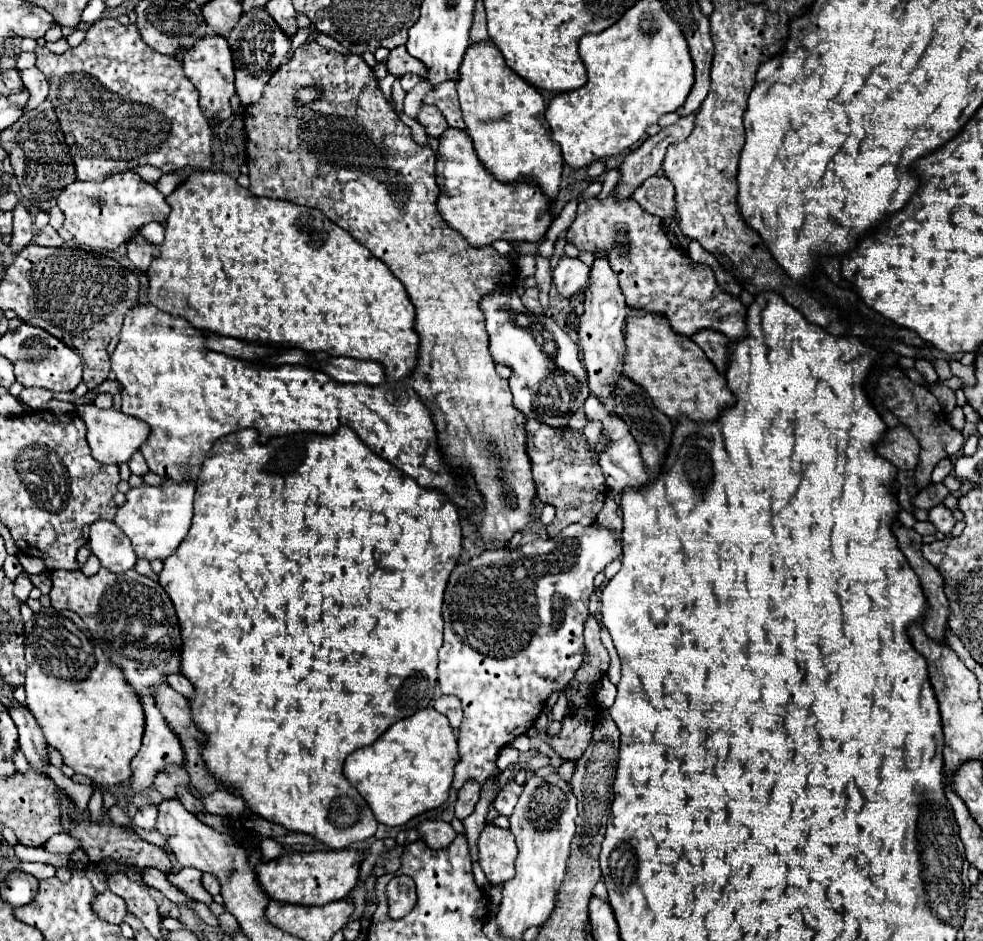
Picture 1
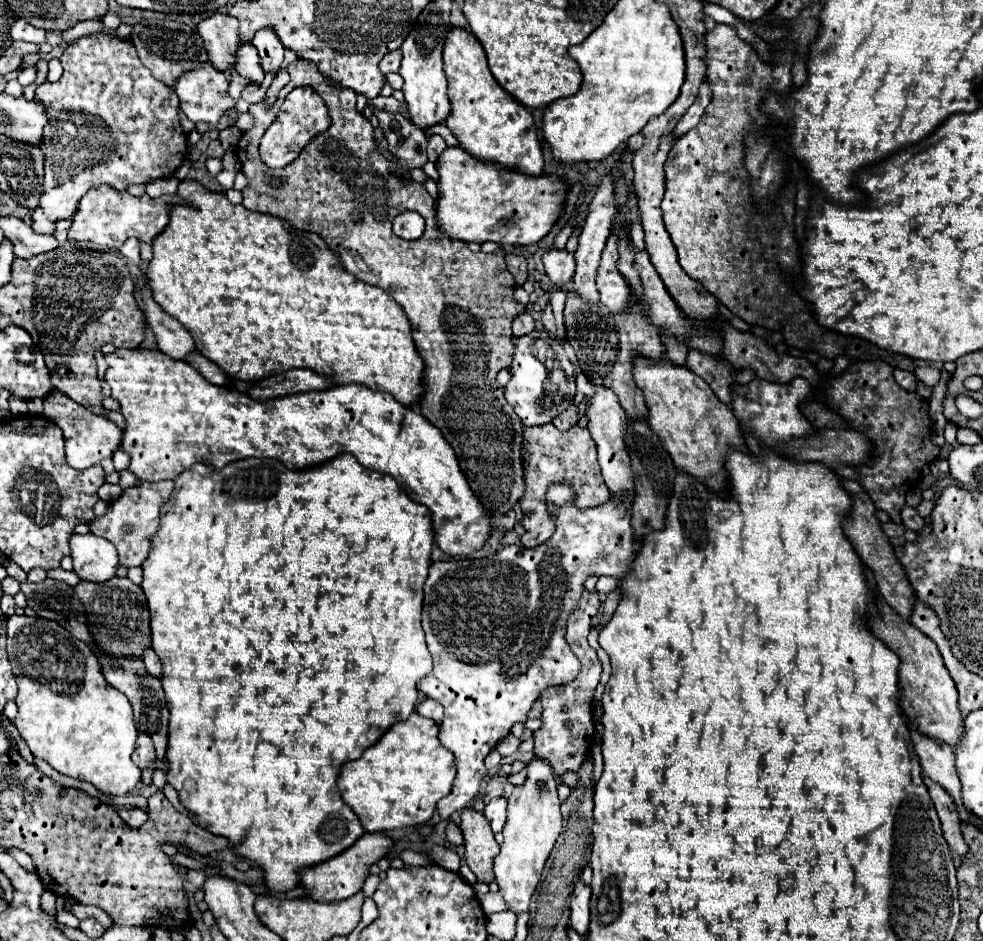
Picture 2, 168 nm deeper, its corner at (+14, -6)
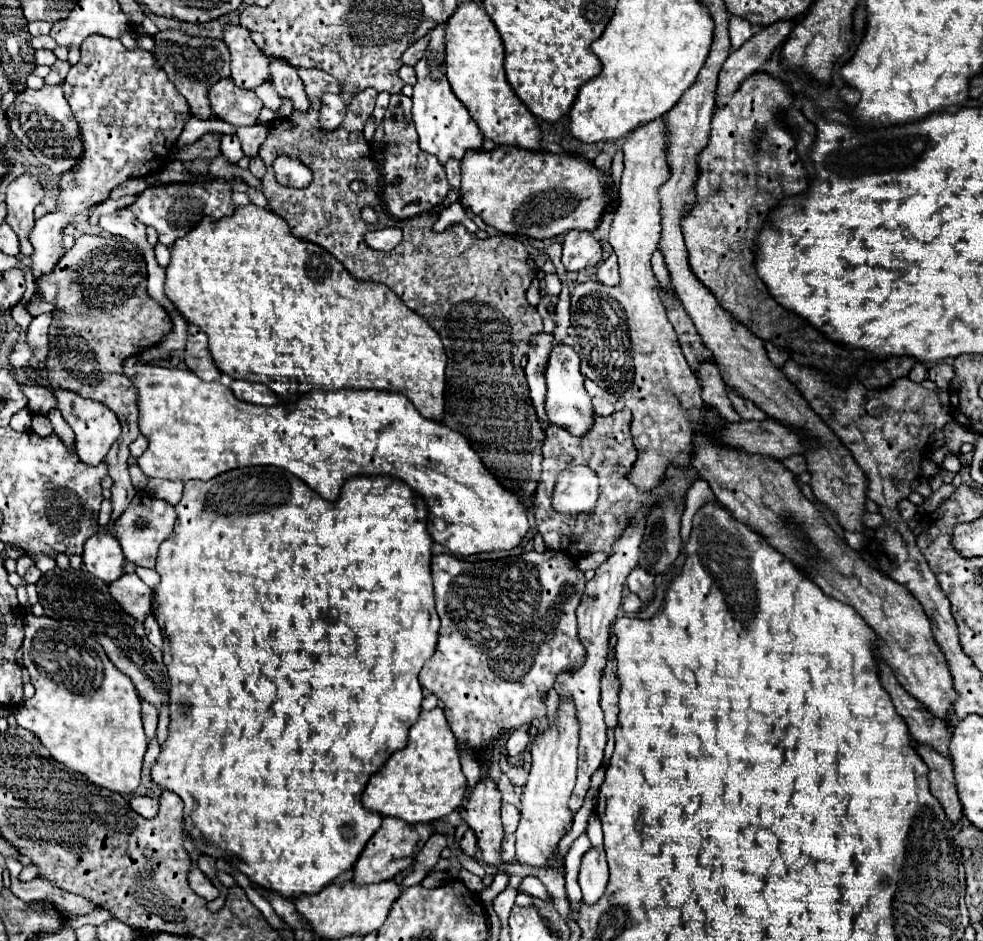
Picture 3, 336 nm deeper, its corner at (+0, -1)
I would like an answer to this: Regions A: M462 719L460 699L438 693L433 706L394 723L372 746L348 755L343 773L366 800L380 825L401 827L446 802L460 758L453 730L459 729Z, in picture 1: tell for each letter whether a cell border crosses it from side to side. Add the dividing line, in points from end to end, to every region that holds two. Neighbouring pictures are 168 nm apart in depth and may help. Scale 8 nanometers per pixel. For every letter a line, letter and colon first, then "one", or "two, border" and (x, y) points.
A: two, border (432, 706), (448, 720), (453, 729)

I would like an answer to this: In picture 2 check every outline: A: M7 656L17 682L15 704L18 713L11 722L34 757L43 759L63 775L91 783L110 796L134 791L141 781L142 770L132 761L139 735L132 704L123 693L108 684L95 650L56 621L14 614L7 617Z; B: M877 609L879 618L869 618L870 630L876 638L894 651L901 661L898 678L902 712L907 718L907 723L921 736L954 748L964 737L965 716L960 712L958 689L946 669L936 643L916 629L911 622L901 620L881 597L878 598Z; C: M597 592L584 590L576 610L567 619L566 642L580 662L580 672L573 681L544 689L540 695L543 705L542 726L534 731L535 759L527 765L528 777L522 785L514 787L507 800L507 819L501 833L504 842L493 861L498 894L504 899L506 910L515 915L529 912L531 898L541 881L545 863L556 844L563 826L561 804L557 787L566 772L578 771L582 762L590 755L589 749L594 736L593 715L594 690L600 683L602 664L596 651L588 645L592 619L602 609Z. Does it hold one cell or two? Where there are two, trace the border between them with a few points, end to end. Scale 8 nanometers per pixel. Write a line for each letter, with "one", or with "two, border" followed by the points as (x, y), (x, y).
A: one
B: one
C: two, border (535, 759), (542, 759), (551, 768), (558, 780)

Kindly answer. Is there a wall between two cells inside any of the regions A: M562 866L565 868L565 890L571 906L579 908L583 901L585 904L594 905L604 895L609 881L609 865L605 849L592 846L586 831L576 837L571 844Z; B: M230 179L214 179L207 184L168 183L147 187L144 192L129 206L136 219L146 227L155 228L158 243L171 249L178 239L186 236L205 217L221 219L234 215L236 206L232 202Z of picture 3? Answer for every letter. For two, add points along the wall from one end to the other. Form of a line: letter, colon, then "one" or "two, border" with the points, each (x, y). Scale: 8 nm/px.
A: two, border (592, 846), (581, 856), (578, 865), (577, 882), (583, 900)
B: one

